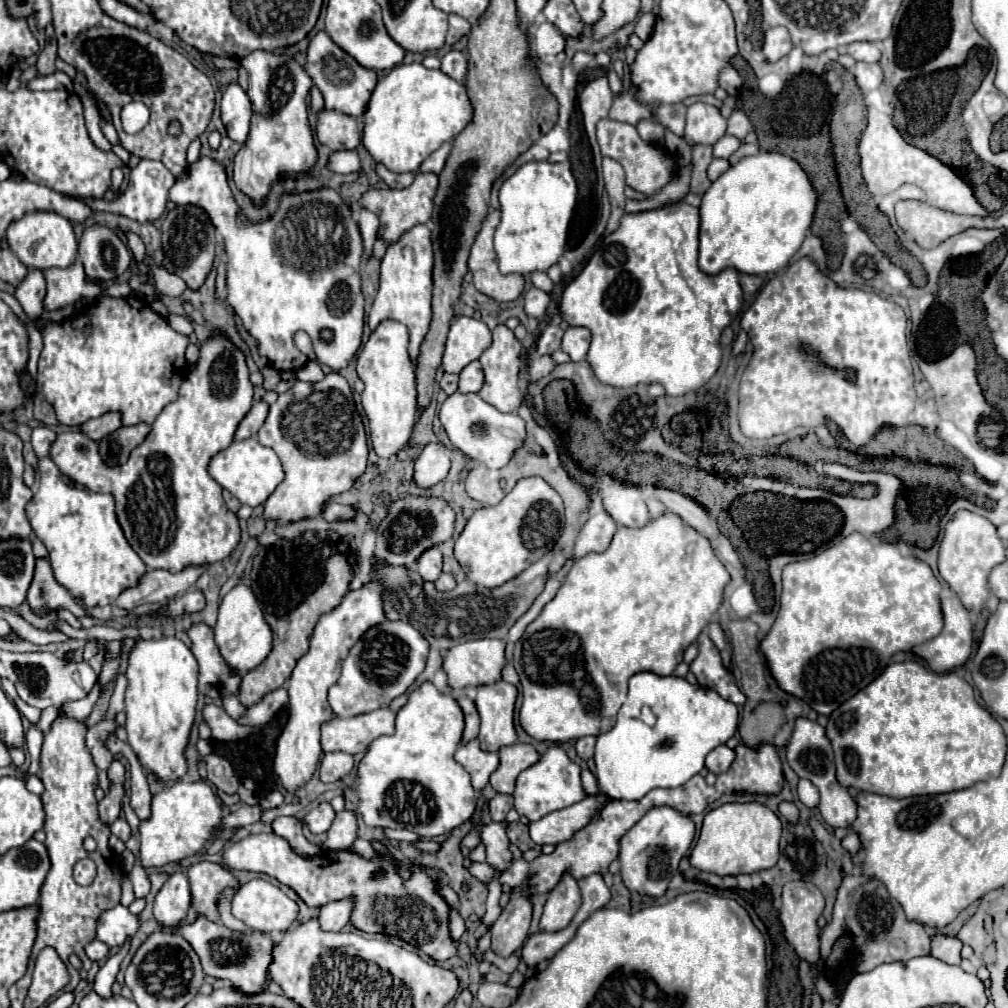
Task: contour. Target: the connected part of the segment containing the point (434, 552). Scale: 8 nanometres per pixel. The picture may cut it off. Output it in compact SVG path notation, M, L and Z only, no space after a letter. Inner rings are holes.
M438 547L428 549L420 559L418 559L418 573L424 581L436 581L442 573L442 553Z

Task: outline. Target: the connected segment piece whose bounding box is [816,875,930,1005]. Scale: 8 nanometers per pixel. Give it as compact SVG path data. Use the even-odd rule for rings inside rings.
M848 875L844 877L838 897L834 903L832 921L822 931L820 937L820 959L816 963L816 993L824 1003L840 1003L838 997L838 979L854 973L864 973L882 963L892 961L908 961L914 957L930 955L930 937L920 923L910 923L896 899L892 899L886 887L880 881L870 881L864 875ZM848 937L848 951L844 959L836 965L828 967L828 957L838 939Z

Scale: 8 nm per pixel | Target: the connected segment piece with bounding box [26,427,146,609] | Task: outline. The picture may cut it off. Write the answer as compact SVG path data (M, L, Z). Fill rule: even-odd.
M48 427L32 431L32 447L38 457L38 491L26 503L26 517L34 535L50 551L54 577L74 599L86 609L114 603L116 597L138 583L146 573L144 561L128 545L114 513L114 497L110 493L94 493L62 475L50 457L56 433Z

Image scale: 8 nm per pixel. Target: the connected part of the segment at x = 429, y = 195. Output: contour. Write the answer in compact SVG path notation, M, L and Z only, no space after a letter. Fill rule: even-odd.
M416 173L416 179L406 189L370 189L364 193L360 205L370 209L380 219L380 237L386 245L394 243L404 231L412 229L418 223L428 223L434 209L434 193L438 189L438 175L436 173Z

